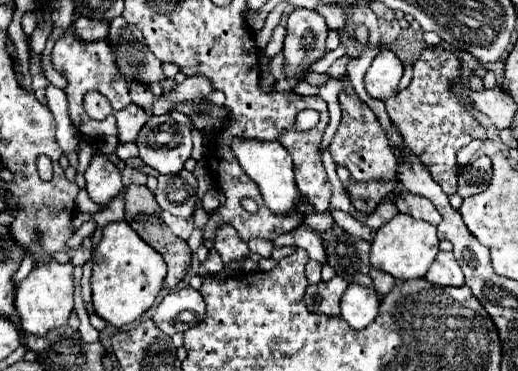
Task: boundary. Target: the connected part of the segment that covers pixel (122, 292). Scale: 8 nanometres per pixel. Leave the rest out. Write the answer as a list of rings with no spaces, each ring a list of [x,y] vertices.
[[[126,221],[108,223],[102,241],[96,247],[92,265],[92,305],[96,315],[114,327],[124,327],[140,319],[164,287],[166,263],[150,245],[146,245]]]

